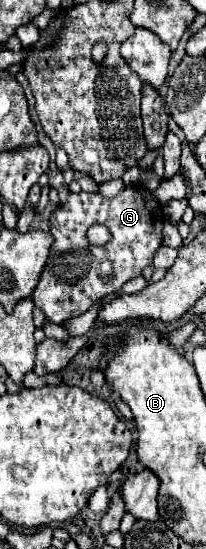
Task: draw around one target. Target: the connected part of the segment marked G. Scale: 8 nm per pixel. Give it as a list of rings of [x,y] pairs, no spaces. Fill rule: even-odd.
[[[126,187],[124,193],[112,199],[106,199],[100,193],[70,193],[68,201],[50,217],[54,243],[44,273],[32,293],[34,305],[42,309],[52,323],[62,323],[82,315],[102,295],[116,293],[128,279],[138,277],[142,269],[152,263],[154,251],[162,245],[162,223],[164,217],[158,201],[142,187]],[[94,223],[106,225],[110,233],[114,233],[106,245],[106,261],[96,261],[96,257],[76,257],[76,251],[90,247],[86,234]]]

